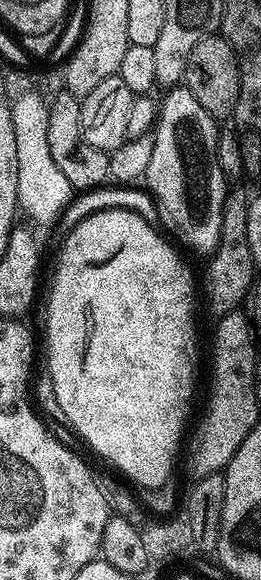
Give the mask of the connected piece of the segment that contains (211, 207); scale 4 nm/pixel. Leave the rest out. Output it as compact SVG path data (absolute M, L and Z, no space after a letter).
M173 86L165 94L168 95L164 102L162 98L158 106L154 156L150 156L146 190L156 203L159 225L185 251L211 256L222 232L226 197L226 179L218 164L218 122L198 104L198 100L194 100L187 86Z

